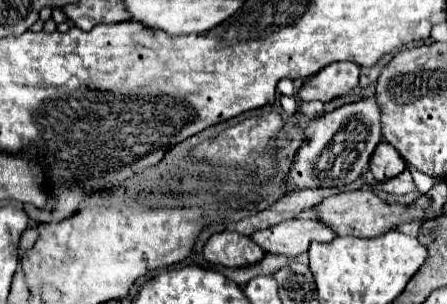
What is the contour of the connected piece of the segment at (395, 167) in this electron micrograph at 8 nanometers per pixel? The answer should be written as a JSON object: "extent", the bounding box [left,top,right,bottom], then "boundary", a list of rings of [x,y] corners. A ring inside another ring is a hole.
{"extent":[369,142,405,182],"boundary":[[[381,142],[371,156],[369,170],[373,172],[375,180],[385,182],[385,180],[399,176],[405,170],[405,160],[401,158],[401,154],[391,144]]]}

